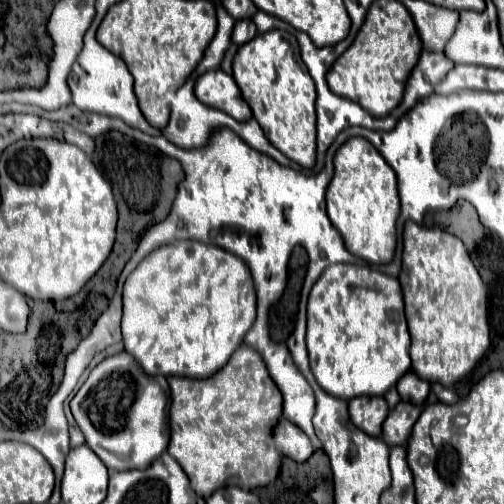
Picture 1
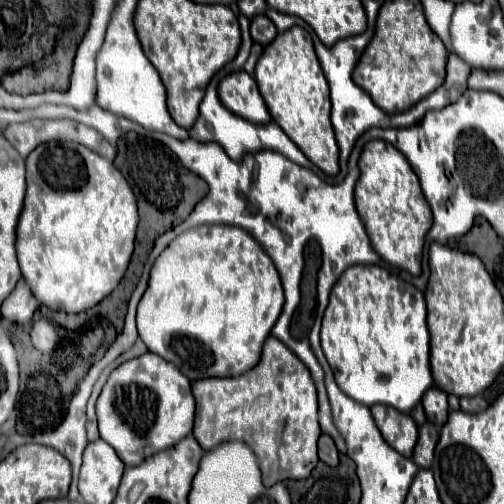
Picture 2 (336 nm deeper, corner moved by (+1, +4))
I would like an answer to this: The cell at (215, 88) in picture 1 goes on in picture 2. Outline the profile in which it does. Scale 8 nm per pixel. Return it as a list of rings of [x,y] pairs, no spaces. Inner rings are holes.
[[[244,70],[228,74],[220,84],[218,84],[218,96],[220,102],[234,114],[256,122],[264,124],[270,122],[270,112],[258,92],[258,86],[250,74]]]

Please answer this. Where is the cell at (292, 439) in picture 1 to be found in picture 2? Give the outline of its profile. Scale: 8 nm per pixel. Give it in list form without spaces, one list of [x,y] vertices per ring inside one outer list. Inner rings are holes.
[[[322,434],[318,440],[318,458],[322,462],[326,462],[328,466],[338,464],[338,450],[336,450],[336,446],[328,434]]]

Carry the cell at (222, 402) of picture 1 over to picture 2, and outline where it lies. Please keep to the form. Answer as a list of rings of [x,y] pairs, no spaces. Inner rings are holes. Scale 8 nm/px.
[[[268,336],[268,338],[266,338],[264,348],[262,348],[262,358],[260,358],[260,362],[258,362],[252,370],[248,370],[248,372],[244,372],[244,374],[240,374],[240,376],[232,376],[232,378],[204,378],[204,380],[196,380],[196,382],[192,382],[192,394],[194,394],[194,400],[196,400],[194,438],[200,442],[202,450],[208,452],[208,450],[212,450],[212,448],[218,446],[218,444],[236,442],[236,440],[248,444],[248,446],[252,448],[256,460],[258,460],[264,486],[274,486],[276,482],[282,482],[282,480],[302,480],[302,478],[308,478],[308,474],[310,474],[310,472],[314,470],[314,466],[318,464],[316,440],[318,440],[318,436],[320,436],[320,426],[318,426],[318,416],[316,416],[316,408],[318,408],[318,404],[316,404],[316,388],[314,388],[314,382],[312,382],[312,378],[310,378],[308,368],[306,368],[278,338],[274,338],[274,336]]]

